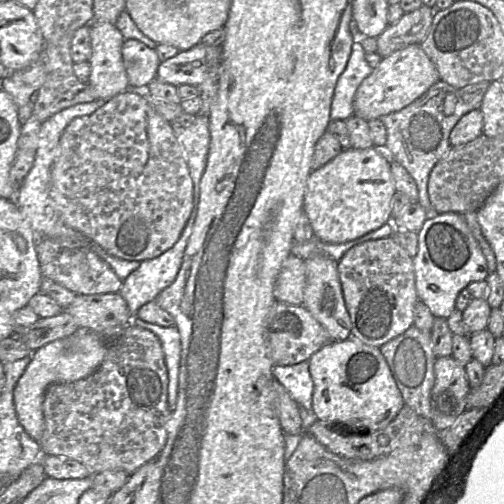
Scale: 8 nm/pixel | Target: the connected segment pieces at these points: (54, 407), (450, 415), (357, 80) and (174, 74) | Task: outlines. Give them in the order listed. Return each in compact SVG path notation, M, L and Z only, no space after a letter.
M129 324L107 345L106 355L99 368L91 375L70 383L55 383L48 387L43 400L43 417L45 428L40 440L42 455L55 455L76 460L87 467L92 475L106 470L124 470L129 475L146 463L152 462L161 452L167 441L166 423L171 411L168 406L168 373L165 364L164 353L157 336L151 331L134 324Z
M453 356L436 357L435 383L431 391L431 424L435 430L451 427L466 410L466 400L470 392L470 383L465 368Z
M351 21L350 30L354 43L345 70L339 76L330 110L331 120L345 121L354 116L354 98L361 83L373 72L365 59L365 51L360 43L360 34L355 21Z
M200 42L160 62L156 79L176 87L183 84L198 87L209 79L218 79L219 82L221 64L222 47L208 46Z

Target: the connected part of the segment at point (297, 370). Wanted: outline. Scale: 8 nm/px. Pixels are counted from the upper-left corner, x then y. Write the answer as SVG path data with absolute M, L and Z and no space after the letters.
M308 361L294 365L274 365L272 374L299 407L312 410L314 385Z

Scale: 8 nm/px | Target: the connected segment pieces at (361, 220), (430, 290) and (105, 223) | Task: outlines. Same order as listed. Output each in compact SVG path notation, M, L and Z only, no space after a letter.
M345 148L324 166L311 171L303 211L315 238L325 243L345 243L392 223L392 199L396 191L391 159L384 150Z
M434 213L418 232L418 250L413 257L416 290L435 317L448 318L456 309L458 294L468 284L486 280L489 270L481 247L462 214Z
M130 87L104 101L91 115L75 118L67 125L50 176L50 198L62 222L110 255L125 260L150 260L170 249L193 207L193 182L172 124L151 107L145 92Z

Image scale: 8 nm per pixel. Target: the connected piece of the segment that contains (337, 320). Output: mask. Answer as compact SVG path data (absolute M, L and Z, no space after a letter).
M315 255L304 260L306 284L303 307L326 329L332 340L351 337L351 319L345 305L338 273L338 261L324 255Z

